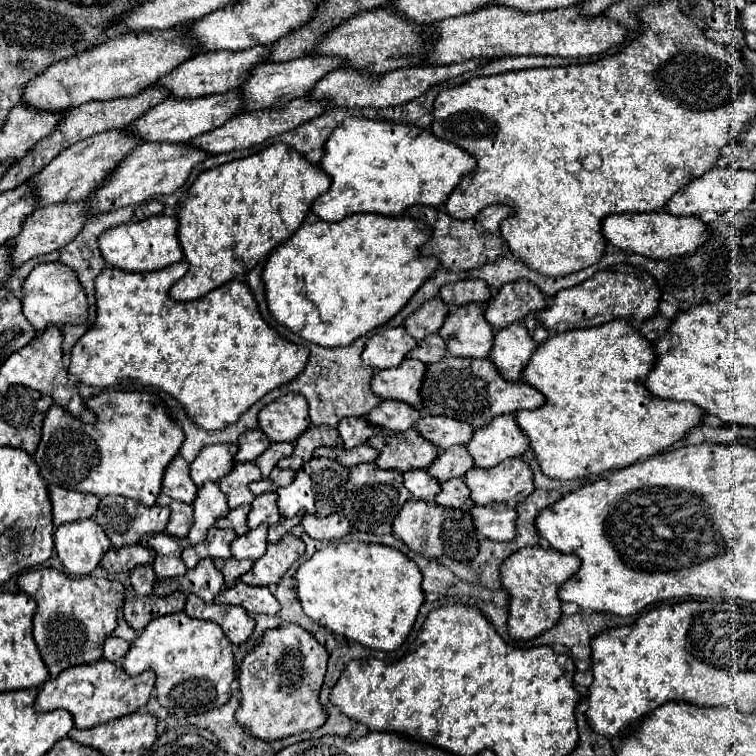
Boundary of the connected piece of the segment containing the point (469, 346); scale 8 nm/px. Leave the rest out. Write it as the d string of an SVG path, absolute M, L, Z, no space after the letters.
M477 303L453 309L439 335L445 339L447 351L455 357L487 357L493 345L493 329Z

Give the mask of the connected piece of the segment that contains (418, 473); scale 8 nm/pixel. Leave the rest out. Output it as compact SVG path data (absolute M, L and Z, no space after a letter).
M411 469L403 473L403 483L411 491L415 499L421 501L433 501L435 495L441 491L441 483L433 479L425 469Z

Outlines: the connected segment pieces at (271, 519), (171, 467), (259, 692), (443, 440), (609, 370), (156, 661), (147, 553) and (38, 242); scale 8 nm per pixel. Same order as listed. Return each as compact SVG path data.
M263 493L263 495L257 495L251 503L251 511L247 515L247 525L249 529L255 529L257 525L261 523L267 523L267 525L275 525L281 521L281 515L277 511L277 505L275 505L275 499L277 495L275 493Z
M175 455L175 459L167 465L165 475L163 475L161 493L165 493L171 499L177 499L177 501L193 503L193 499L197 495L197 487L189 477L189 463L181 455Z
M283 625L267 629L261 641L241 661L241 703L235 715L237 723L263 741L277 741L319 729L327 719L327 713L317 701L327 659L329 653L325 647L303 627Z
M431 415L421 417L415 429L421 433L421 437L425 437L441 451L453 445L465 445L473 435L473 427L469 423L461 423L449 417L431 417Z
M623 319L607 321L591 329L555 333L535 349L529 359L531 363L527 363L521 373L521 379L541 391L545 395L545 403L539 409L515 413L515 419L521 431L529 437L529 447L545 475L553 479L583 479L623 469L677 443L701 421L703 411L693 403L667 401L655 395L651 397L643 381L653 367L653 359L655 353L651 343L635 333L635 327Z
M173 613L153 619L141 635L131 643L123 669L131 663L133 675L141 669L151 669L157 675L155 689L159 703L175 717L187 717L217 709L227 703L231 695L231 681L235 679L233 645L227 641L223 629L213 621L191 619L185 613Z
M129 545L121 549L109 549L99 565L109 573L127 573L137 565L151 565L153 559L153 549L147 549L143 545Z
M63 203L63 205L49 205L49 207L43 207L43 209L35 209L23 223L19 235L9 243L9 249L11 249L11 267L19 269L25 261L33 259L33 257L39 257L39 255L45 255L45 253L51 253L53 249L61 249L65 247L81 229L83 229L83 223L87 221L87 213L85 213L85 207L83 203Z

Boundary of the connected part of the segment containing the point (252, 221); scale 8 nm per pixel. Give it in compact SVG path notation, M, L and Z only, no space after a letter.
M285 143L199 173L177 211L179 243L189 271L171 287L173 301L201 299L223 283L251 271L275 247L293 237L311 203L329 189L331 179Z

